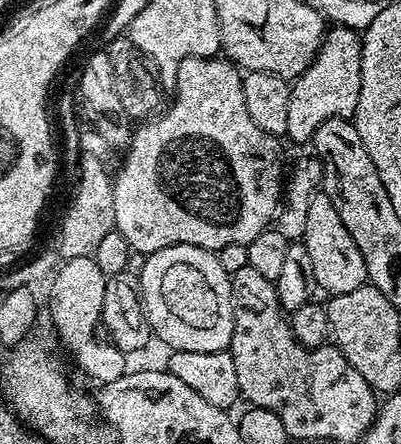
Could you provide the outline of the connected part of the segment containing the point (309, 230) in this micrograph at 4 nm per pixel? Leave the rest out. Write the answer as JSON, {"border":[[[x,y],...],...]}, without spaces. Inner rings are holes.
{"border":[[[322,190],[315,192],[309,202],[301,242],[309,250],[312,281],[318,287],[320,284],[327,294],[331,296],[349,294],[349,290],[357,290],[361,285],[368,283],[365,258],[361,258],[361,250],[357,250],[353,234],[345,230],[345,222],[341,222],[333,202],[329,202],[329,198]]]}

